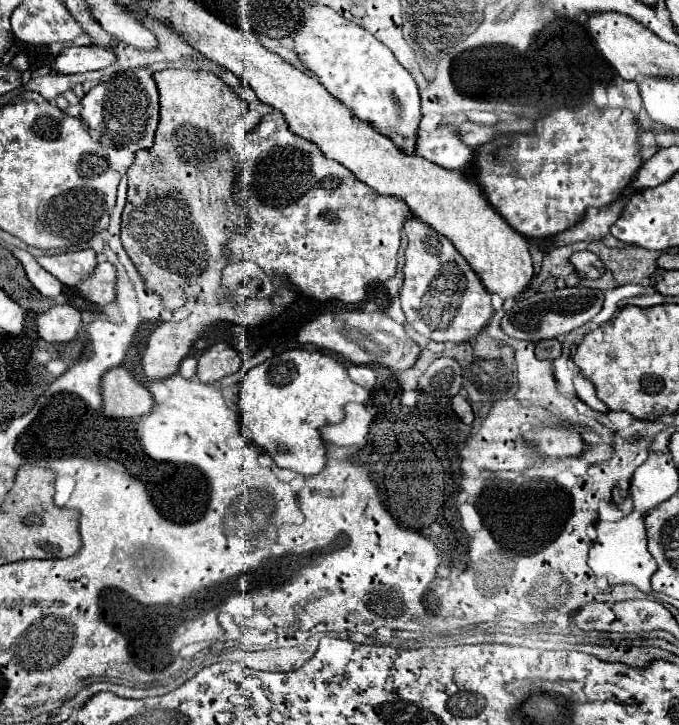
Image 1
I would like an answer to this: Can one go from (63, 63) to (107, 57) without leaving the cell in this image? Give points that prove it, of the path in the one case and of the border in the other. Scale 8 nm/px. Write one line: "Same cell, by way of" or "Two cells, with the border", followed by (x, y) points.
Same cell, by way of (86, 61)

